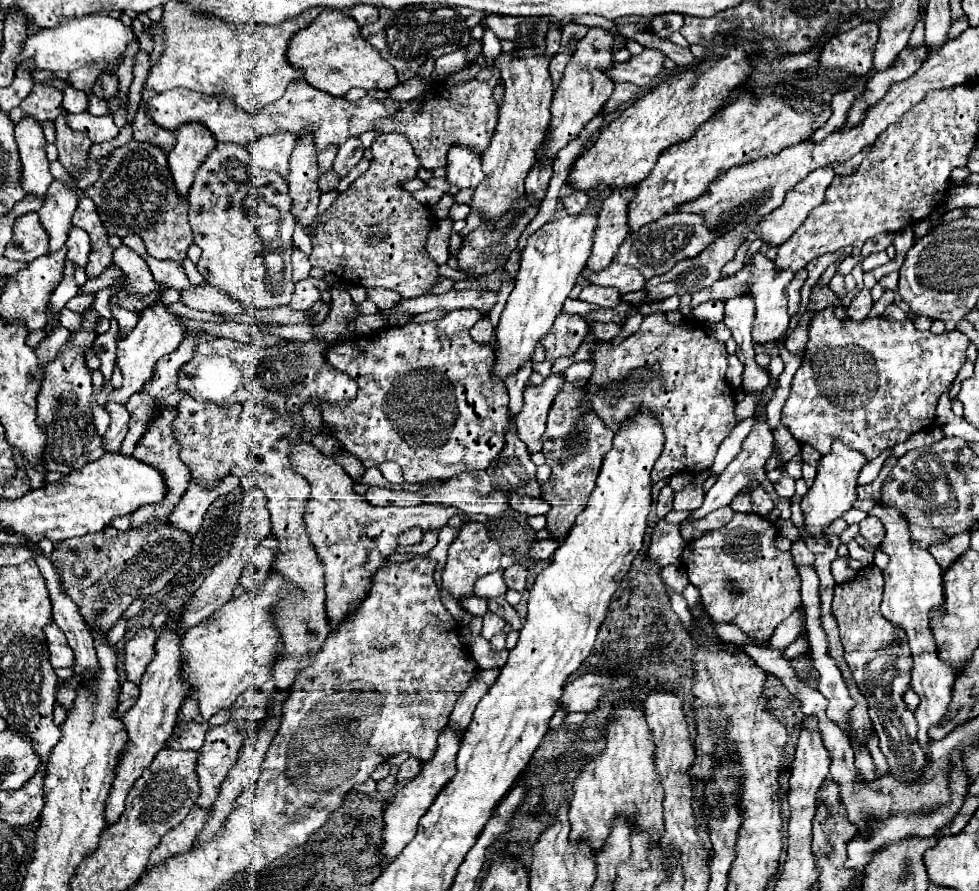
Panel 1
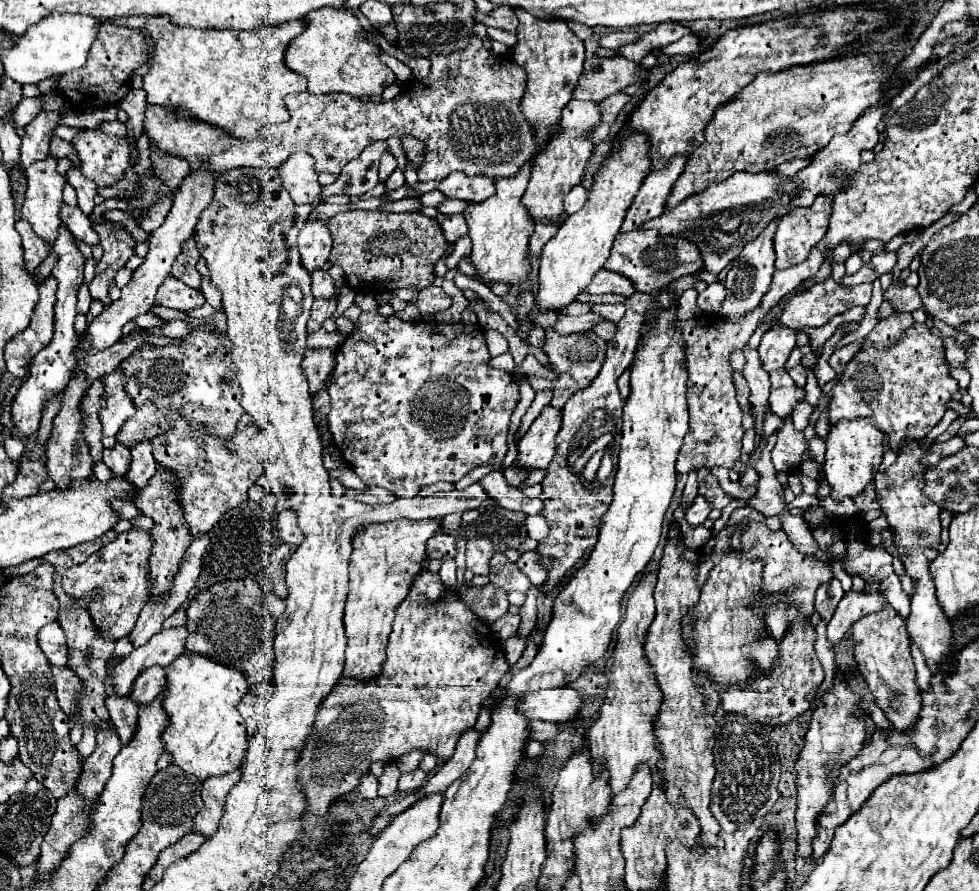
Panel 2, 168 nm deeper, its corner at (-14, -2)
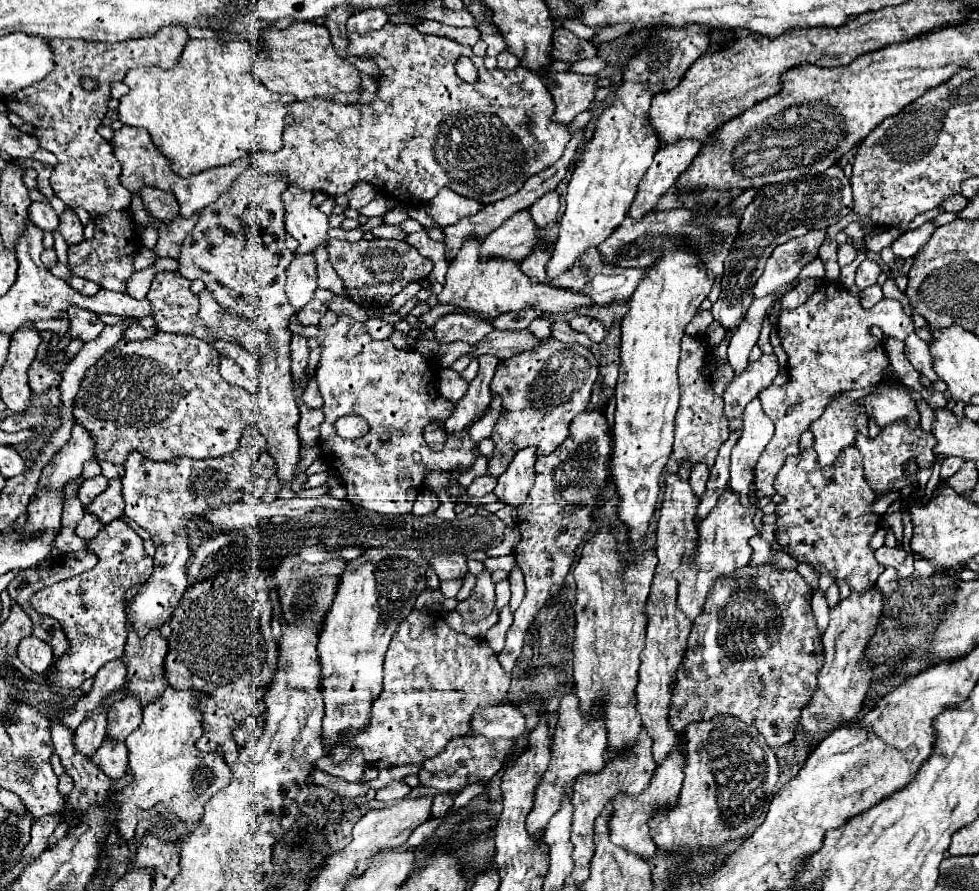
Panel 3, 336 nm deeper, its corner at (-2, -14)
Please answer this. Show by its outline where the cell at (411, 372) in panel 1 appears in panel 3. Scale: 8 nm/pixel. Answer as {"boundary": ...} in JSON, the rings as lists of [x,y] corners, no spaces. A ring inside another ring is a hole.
{"boundary":[[[348,316],[338,318],[338,324],[332,326],[330,330],[320,330],[318,340],[322,346],[322,354],[320,354],[320,362],[316,368],[316,382],[318,382],[320,394],[324,398],[322,408],[324,408],[324,416],[326,416],[324,424],[320,426],[320,442],[318,444],[322,450],[322,462],[332,472],[336,472],[340,476],[340,480],[344,482],[346,500],[350,500],[366,510],[372,510],[376,514],[382,514],[382,516],[410,514],[416,496],[422,492],[420,486],[424,484],[424,478],[430,470],[452,472],[460,466],[464,466],[464,470],[470,470],[474,466],[478,444],[472,442],[470,428],[464,428],[460,434],[448,432],[448,440],[440,452],[430,450],[428,442],[424,440],[422,430],[430,422],[442,422],[442,426],[444,426],[456,406],[452,400],[444,398],[440,394],[440,390],[436,388],[436,372],[438,370],[436,370],[436,366],[430,364],[430,360],[426,356],[422,356],[416,348],[400,350],[400,348],[392,346],[390,340],[370,338],[364,324],[358,320],[352,320]],[[344,414],[354,414],[354,416],[366,418],[366,422],[370,426],[368,434],[362,438],[356,438],[356,440],[340,438],[336,434],[336,430],[332,428],[332,424],[336,418],[340,418]],[[382,434],[388,434],[390,440],[382,442],[380,440]],[[414,452],[420,454],[420,460],[414,460]]]}

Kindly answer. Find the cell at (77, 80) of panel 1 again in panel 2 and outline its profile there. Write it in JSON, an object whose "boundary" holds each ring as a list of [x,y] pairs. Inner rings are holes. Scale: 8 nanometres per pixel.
{"boundary":[[[130,16],[113,20],[117,26],[146,28],[154,42],[154,52],[148,58],[150,70],[144,74],[144,90],[148,94],[148,104],[162,106],[176,114],[178,118],[194,118],[206,122],[214,128],[224,130],[236,140],[254,140],[264,126],[280,124],[288,120],[288,110],[284,96],[292,92],[304,92],[306,80],[300,74],[294,74],[284,64],[284,52],[294,36],[298,36],[306,24],[302,20],[286,22],[280,26],[260,26],[256,30],[198,30],[198,28],[178,28],[168,16],[146,17]]]}

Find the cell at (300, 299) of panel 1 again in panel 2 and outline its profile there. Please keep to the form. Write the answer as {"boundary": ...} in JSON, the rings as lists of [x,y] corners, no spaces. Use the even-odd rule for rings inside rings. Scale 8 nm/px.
{"boundary":[[[330,298],[330,302],[326,300],[314,300],[312,304],[312,314],[308,320],[308,334],[316,332],[322,328],[322,322],[336,310],[336,298]]]}

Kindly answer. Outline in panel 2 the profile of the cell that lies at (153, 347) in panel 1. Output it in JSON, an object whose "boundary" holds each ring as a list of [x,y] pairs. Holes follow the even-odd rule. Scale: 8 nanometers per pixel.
{"boundary":[[[110,372],[104,378],[104,394],[100,398],[100,424],[102,424],[102,434],[104,436],[114,436],[126,418],[134,414],[134,404],[126,398],[124,392],[126,378],[122,378],[122,372]]]}

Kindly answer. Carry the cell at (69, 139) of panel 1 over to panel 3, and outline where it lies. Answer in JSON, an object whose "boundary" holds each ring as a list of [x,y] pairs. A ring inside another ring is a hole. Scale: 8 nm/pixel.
{"boundary":[[[66,206],[62,216],[60,216],[60,234],[66,238],[66,242],[70,246],[78,244],[84,240],[84,234],[82,234],[82,222],[78,220],[78,216],[74,214],[74,208],[72,206]]]}

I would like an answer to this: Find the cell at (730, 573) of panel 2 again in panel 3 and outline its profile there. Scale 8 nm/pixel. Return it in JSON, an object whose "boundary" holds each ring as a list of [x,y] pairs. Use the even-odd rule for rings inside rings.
{"boundary":[[[724,492],[714,506],[714,510],[698,524],[698,542],[696,542],[696,554],[694,562],[688,564],[688,560],[682,560],[682,566],[676,570],[678,580],[678,608],[690,618],[696,620],[704,614],[706,598],[718,578],[730,578],[734,572],[750,562],[752,548],[748,540],[756,536],[756,528],[752,524],[754,510],[744,508],[740,504],[740,496],[734,492]]]}

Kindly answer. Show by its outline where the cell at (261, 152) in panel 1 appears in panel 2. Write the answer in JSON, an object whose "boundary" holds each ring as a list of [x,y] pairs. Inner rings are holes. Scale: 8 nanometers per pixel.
{"boundary":[[[294,152],[278,172],[296,204],[312,204],[316,208],[322,202],[322,186],[318,184],[318,174],[314,174],[314,160],[310,160],[310,154]]]}

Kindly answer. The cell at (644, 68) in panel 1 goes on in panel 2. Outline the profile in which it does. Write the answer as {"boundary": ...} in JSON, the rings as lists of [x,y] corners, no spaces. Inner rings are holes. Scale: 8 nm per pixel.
{"boundary":[[[612,56],[612,58],[586,58],[582,76],[578,80],[578,86],[574,88],[572,96],[576,100],[590,100],[590,102],[602,102],[610,94],[622,92],[626,86],[640,82],[648,76],[648,70],[638,68],[634,62]]]}

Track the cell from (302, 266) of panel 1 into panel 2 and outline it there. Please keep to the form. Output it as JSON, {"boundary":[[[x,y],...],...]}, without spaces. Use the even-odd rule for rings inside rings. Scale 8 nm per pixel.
{"boundary":[[[316,270],[312,274],[312,294],[314,298],[334,298],[336,286],[326,270]]]}

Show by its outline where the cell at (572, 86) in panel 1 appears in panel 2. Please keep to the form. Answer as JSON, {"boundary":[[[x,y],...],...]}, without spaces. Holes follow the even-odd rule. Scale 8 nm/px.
{"boundary":[[[572,98],[572,102],[562,110],[562,130],[548,142],[546,150],[534,160],[532,178],[522,196],[522,204],[526,206],[534,222],[550,224],[558,220],[558,216],[562,214],[562,200],[582,180],[586,162],[592,154],[594,146],[590,144],[590,140],[586,140],[586,134],[588,130],[592,130],[592,126],[598,126],[598,118],[600,106],[596,102],[578,102]]]}

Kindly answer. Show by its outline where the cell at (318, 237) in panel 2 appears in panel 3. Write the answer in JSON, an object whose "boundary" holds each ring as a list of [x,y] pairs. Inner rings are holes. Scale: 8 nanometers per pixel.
{"boundary":[[[294,254],[288,270],[286,294],[294,308],[294,314],[300,312],[314,298],[316,290],[316,258],[314,254]]]}

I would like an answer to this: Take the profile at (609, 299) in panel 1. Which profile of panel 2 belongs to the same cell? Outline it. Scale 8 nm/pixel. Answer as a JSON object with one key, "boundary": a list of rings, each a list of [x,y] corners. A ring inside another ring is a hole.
{"boundary":[[[594,304],[592,312],[602,316],[606,322],[616,324],[624,314],[624,304]]]}

